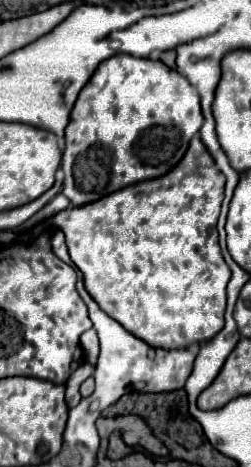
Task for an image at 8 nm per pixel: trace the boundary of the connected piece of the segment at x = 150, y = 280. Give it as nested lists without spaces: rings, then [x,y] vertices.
[[[195,135],[193,141],[189,143],[185,157],[165,177],[159,177],[153,181],[143,181],[137,185],[129,185],[117,193],[111,193],[109,197],[101,197],[101,201],[93,201],[93,205],[79,205],[79,207],[63,209],[61,213],[57,213],[57,217],[53,217],[53,221],[41,221],[41,225],[35,225],[33,229],[27,229],[25,233],[37,237],[45,229],[45,225],[59,227],[67,237],[67,247],[69,247],[69,255],[73,259],[73,263],[79,267],[79,271],[85,277],[85,289],[89,291],[89,295],[97,301],[97,305],[109,317],[119,321],[129,333],[147,341],[153,347],[161,347],[161,349],[189,347],[195,341],[197,343],[209,341],[211,337],[215,337],[223,329],[223,313],[225,313],[225,301],[227,301],[225,289],[227,289],[227,283],[231,277],[231,271],[229,271],[227,263],[223,261],[223,255],[219,249],[219,233],[217,233],[217,217],[219,217],[219,209],[221,209],[221,201],[223,201],[223,189],[225,189],[225,175],[219,173],[215,161],[209,155],[209,151],[205,149],[203,141],[199,139],[199,135]]]

